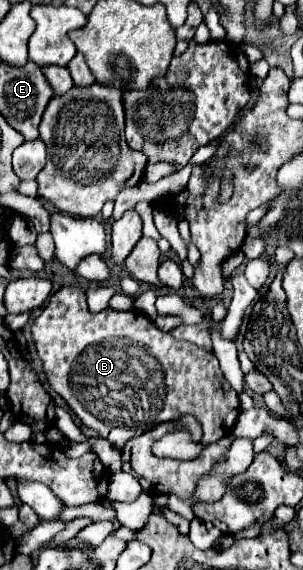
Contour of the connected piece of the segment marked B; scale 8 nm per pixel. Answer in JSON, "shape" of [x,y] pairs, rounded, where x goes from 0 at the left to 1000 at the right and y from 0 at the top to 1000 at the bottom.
{"shape":[[[208,504],[168,518],[155,539],[109,567],[109,598],[168,679],[228,707],[287,749],[360,770],[386,791],[399,791],[432,767],[465,763],[538,739],[584,739],[604,728],[657,735],[670,749],[657,784],[670,788],[677,781],[756,763],[776,749],[776,735],[789,732],[789,696],[736,661],[703,616],[663,612],[624,598],[571,595],[558,584],[518,577],[465,546],[347,542],[333,549],[300,549],[267,504]]]}

